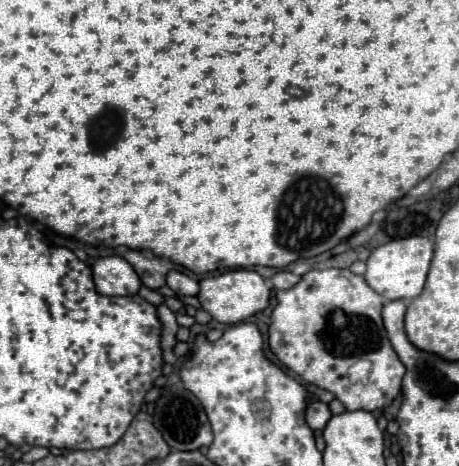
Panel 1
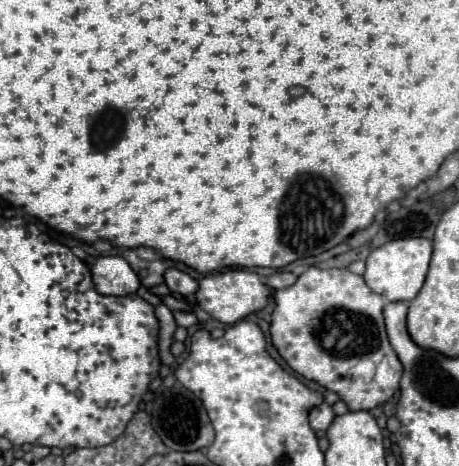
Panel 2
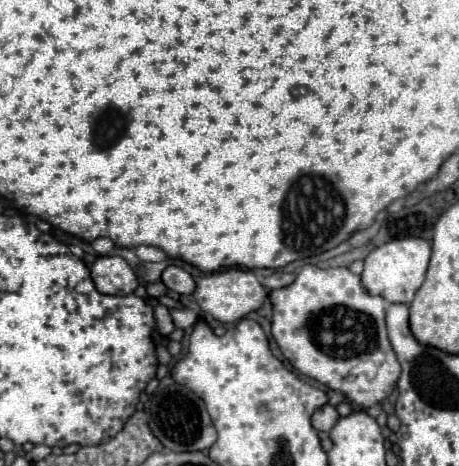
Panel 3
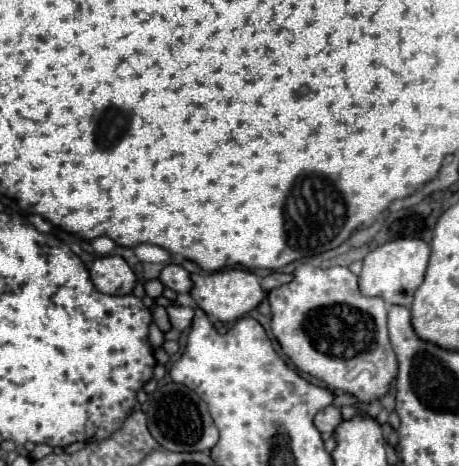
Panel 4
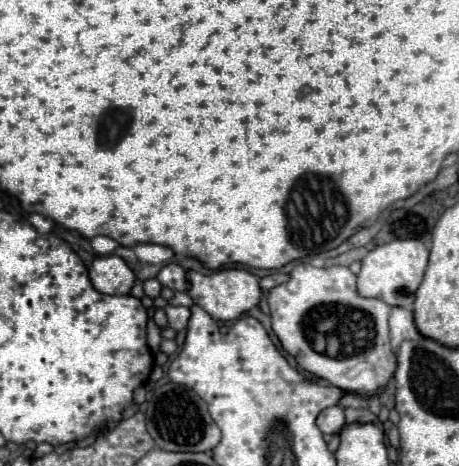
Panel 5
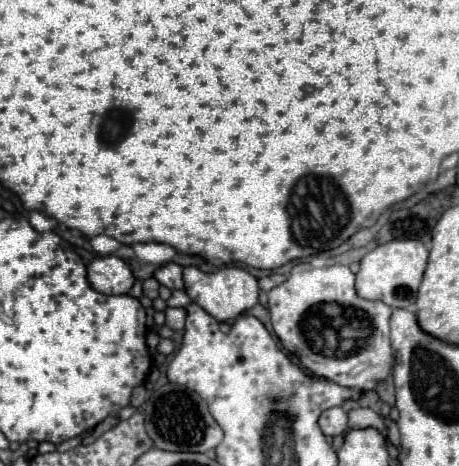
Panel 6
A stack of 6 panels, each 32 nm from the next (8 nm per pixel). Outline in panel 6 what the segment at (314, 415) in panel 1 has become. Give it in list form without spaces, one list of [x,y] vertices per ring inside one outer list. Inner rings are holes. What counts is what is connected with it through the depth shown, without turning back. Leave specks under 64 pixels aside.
[[[336,406],[336,408],[328,408],[322,412],[320,420],[318,420],[322,432],[326,436],[336,436],[336,434],[344,434],[348,430],[348,418],[346,418],[346,412]]]

